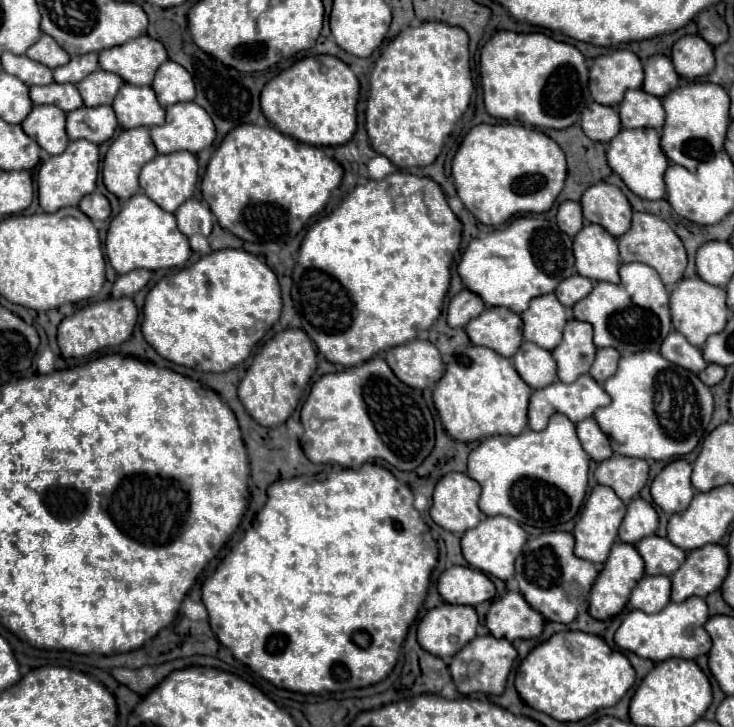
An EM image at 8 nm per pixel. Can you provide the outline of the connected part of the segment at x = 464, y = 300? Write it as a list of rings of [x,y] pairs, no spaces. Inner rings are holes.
[[[461,290],[453,300],[449,302],[449,314],[447,314],[447,324],[457,328],[465,326],[471,318],[479,316],[485,310],[485,302],[471,290]]]

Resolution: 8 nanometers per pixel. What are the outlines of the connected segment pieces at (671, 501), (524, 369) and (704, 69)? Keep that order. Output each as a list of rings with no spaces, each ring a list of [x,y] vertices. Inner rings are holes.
[[[687,460],[669,462],[653,480],[651,496],[667,514],[685,510],[695,496],[691,486],[691,464]]]
[[[525,340],[511,360],[519,376],[535,390],[557,380],[557,364],[553,362],[551,352],[537,346],[535,342]]]
[[[699,34],[679,38],[673,44],[671,60],[677,74],[683,78],[707,76],[715,66],[713,46],[707,40],[703,40]]]

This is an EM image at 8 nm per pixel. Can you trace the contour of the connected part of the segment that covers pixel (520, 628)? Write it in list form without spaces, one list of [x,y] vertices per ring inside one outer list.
[[[507,592],[491,604],[485,622],[495,638],[515,640],[537,638],[543,630],[545,618],[537,614],[519,592]]]

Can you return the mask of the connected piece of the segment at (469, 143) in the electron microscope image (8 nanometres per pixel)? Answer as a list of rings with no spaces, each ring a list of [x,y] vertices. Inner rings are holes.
[[[519,123],[477,124],[453,158],[453,178],[461,202],[483,224],[497,226],[519,212],[547,212],[567,176],[565,154],[555,140]]]

